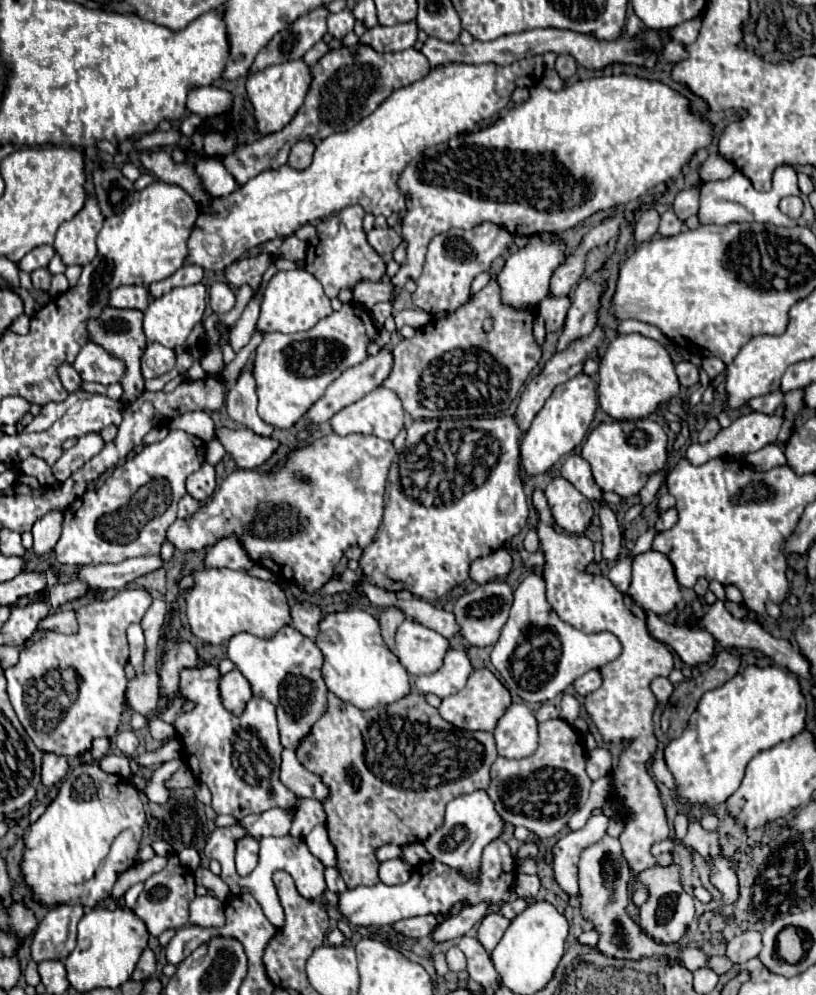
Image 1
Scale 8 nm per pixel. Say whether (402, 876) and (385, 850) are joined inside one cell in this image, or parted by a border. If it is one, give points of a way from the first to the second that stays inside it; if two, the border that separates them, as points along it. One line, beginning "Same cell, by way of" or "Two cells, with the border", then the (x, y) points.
Two cells, with the border (379, 864), (382, 864), (384, 861), (403, 858)

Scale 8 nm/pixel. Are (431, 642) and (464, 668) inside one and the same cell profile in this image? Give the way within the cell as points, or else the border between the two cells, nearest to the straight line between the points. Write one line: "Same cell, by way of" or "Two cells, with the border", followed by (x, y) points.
Two cells, with the border (412, 679), (438, 671), (443, 663), (445, 654), (451, 646)

